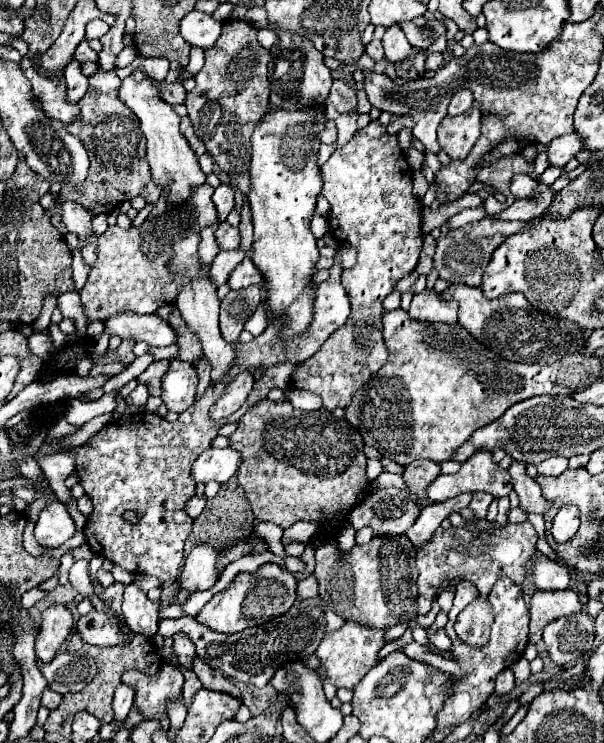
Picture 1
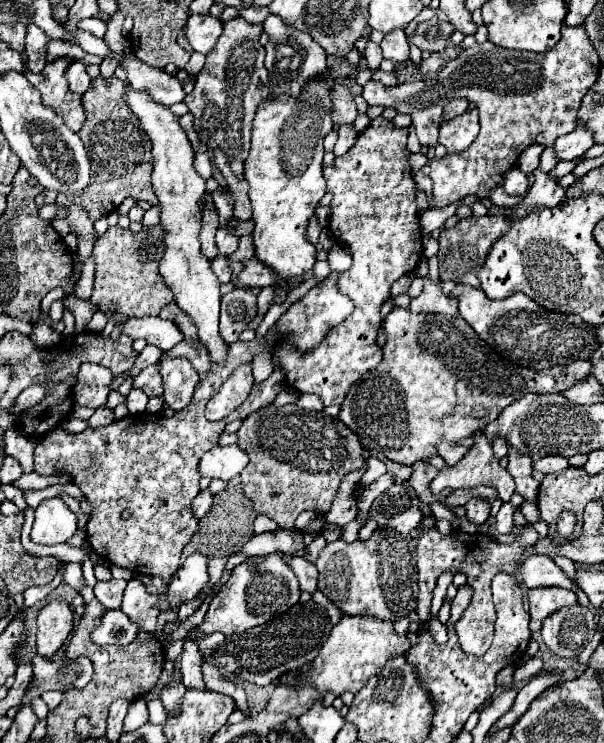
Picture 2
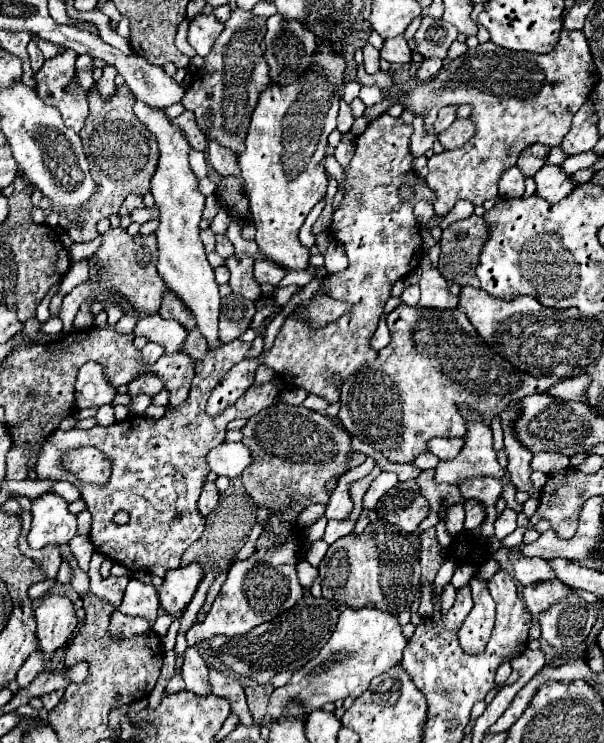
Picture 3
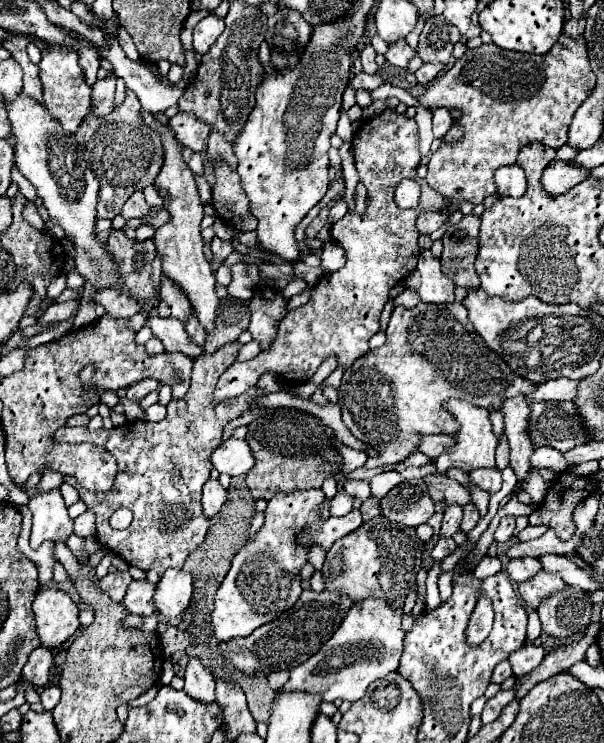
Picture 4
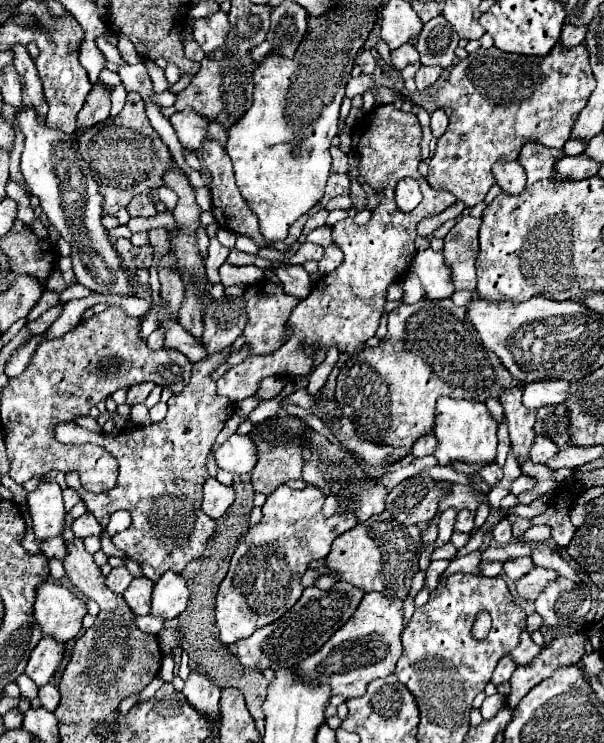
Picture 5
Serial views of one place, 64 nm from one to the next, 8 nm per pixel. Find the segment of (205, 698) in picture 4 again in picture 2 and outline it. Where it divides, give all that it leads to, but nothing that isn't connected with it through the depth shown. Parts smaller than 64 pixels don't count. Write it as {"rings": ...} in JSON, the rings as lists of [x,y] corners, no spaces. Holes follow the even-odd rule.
{"rings":[[[186,640],[184,652],[180,656],[180,672],[182,672],[182,682],[186,688],[196,688],[196,690],[206,690],[204,680],[202,680],[202,656],[198,652],[198,644]]]}

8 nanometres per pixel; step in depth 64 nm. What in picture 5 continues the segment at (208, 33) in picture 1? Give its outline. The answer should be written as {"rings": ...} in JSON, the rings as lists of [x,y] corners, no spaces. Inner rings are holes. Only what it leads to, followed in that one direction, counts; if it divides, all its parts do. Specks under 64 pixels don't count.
{"rings":[[[216,12],[206,18],[190,18],[188,24],[192,26],[194,40],[200,44],[202,52],[206,54],[222,48],[230,32],[230,22],[228,22],[226,12]]]}

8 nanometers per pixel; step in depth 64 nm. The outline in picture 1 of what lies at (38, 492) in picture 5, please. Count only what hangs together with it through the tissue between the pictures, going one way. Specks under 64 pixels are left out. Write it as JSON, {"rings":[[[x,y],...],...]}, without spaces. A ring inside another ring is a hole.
{"rings":[[[52,500],[40,510],[34,528],[34,538],[38,540],[38,544],[48,548],[60,548],[68,538],[74,536],[74,532],[74,520],[62,502]]]}

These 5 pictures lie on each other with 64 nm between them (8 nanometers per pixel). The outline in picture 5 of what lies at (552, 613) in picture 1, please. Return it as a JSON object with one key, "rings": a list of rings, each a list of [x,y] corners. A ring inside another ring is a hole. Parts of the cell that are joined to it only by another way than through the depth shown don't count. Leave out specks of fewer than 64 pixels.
{"rings":[[[534,566],[528,574],[524,574],[520,580],[516,580],[516,590],[524,600],[534,602],[536,596],[540,594],[540,590],[544,590],[544,584],[548,584],[548,580],[556,580],[556,576],[558,574],[548,568]]]}

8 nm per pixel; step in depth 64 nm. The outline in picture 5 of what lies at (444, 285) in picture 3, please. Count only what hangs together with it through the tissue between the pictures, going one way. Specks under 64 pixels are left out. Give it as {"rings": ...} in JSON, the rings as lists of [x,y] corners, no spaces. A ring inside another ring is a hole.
{"rings":[[[432,248],[418,252],[412,260],[412,272],[418,274],[426,294],[430,300],[440,300],[440,298],[450,298],[454,288],[452,288],[452,278],[450,278],[450,268],[444,262],[444,254],[434,252]]]}

